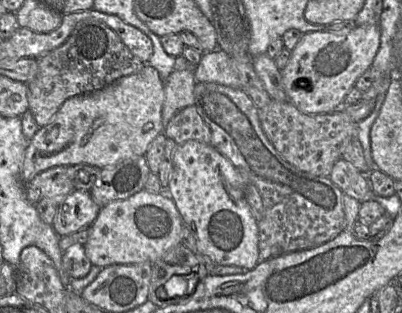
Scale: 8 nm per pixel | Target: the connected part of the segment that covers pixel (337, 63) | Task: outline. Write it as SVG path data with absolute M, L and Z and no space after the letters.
M379 25L356 26L347 34L329 31L305 33L281 71L289 101L309 115L328 114L342 107L358 78L368 70L380 46Z

